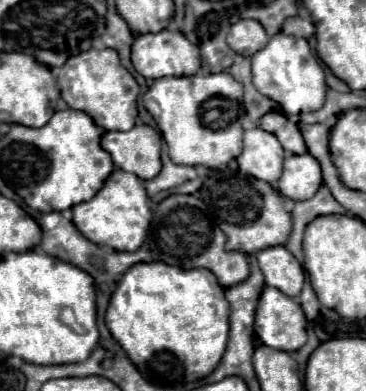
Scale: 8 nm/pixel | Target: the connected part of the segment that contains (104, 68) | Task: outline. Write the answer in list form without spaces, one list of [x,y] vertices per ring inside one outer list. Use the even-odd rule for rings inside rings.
[[[113,48],[105,50],[87,50],[75,58],[69,58],[67,64],[59,70],[58,86],[61,97],[69,108],[87,112],[97,126],[105,131],[127,131],[135,126],[137,120],[137,94],[139,84],[135,78],[121,66],[119,56]]]

